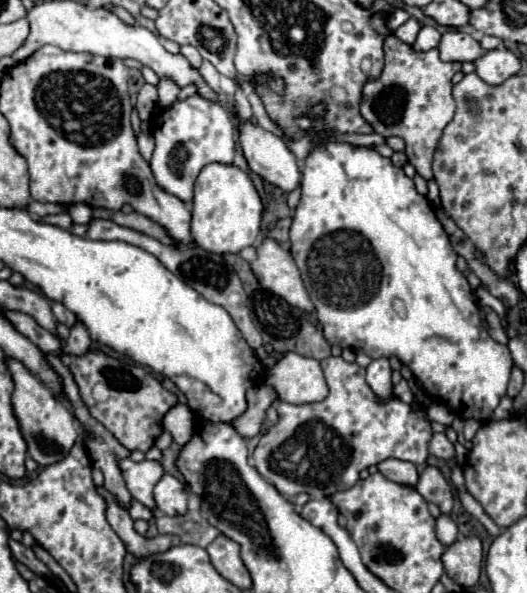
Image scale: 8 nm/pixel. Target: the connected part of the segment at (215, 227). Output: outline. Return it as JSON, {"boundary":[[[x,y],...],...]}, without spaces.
{"boundary":[[[207,164],[195,180],[195,198],[193,198],[193,220],[191,232],[197,246],[207,252],[241,252],[247,246],[253,246],[261,230],[263,204],[259,192],[253,186],[251,176],[237,168],[235,164]]]}

